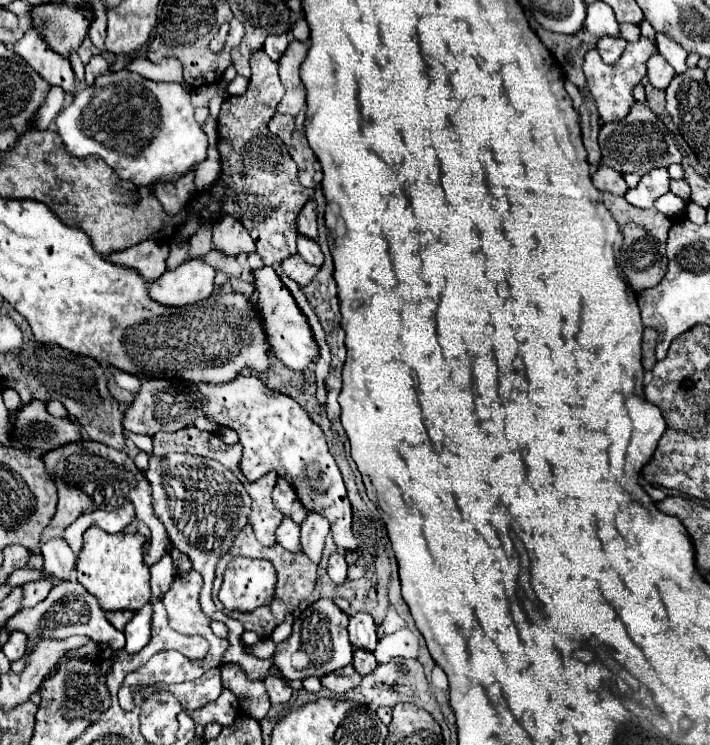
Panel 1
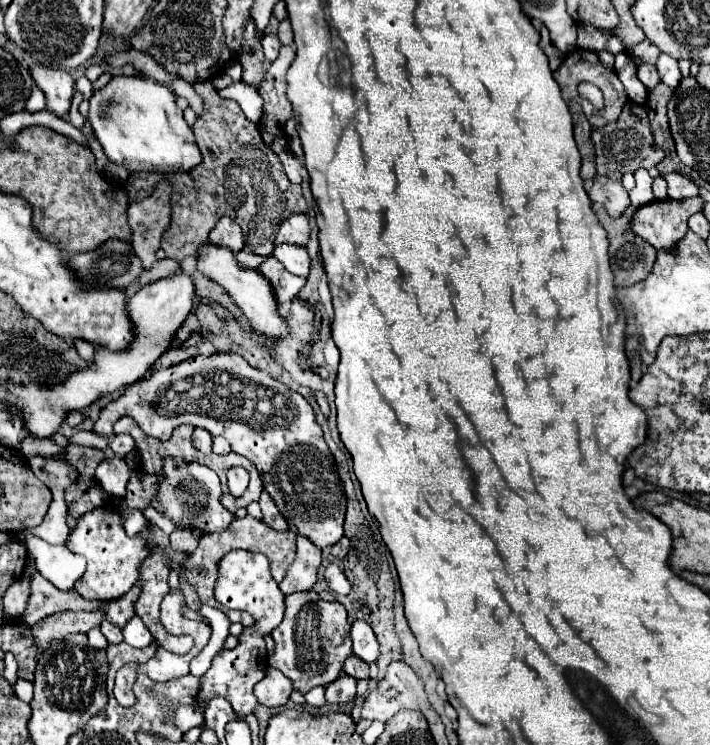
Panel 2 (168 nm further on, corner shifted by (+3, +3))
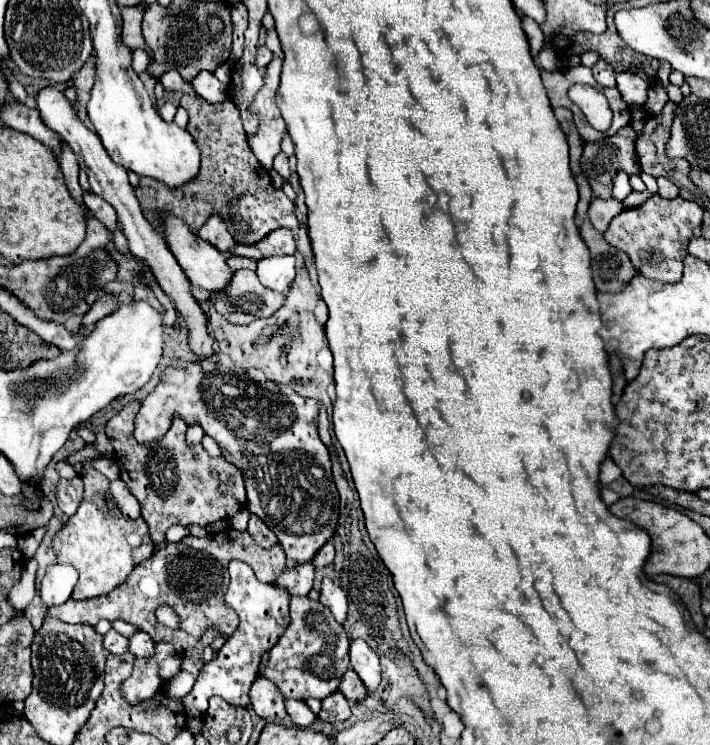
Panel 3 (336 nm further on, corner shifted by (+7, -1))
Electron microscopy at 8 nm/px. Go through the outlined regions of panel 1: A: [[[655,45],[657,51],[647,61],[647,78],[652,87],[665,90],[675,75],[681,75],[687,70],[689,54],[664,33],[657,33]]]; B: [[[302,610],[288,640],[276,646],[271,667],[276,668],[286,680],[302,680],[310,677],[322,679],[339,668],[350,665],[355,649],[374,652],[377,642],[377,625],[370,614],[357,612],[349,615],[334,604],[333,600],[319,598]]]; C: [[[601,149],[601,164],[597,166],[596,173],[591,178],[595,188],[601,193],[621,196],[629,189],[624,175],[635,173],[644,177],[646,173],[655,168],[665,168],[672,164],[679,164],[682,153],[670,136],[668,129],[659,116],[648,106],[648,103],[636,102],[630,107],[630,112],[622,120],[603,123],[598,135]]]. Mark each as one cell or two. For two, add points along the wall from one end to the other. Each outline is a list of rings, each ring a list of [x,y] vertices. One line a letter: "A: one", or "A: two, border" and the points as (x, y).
A: two, border (656, 52), (667, 62), (675, 74)
B: two, border (349, 615), (346, 628), (349, 642), (355, 648)
C: two, border (601, 163), (608, 165), (623, 175)

